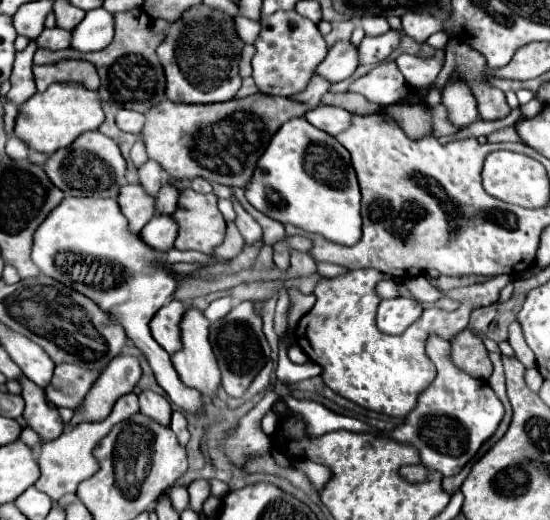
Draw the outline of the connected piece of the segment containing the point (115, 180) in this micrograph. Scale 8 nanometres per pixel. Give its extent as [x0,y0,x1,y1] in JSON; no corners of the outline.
[43,131,125,197]

